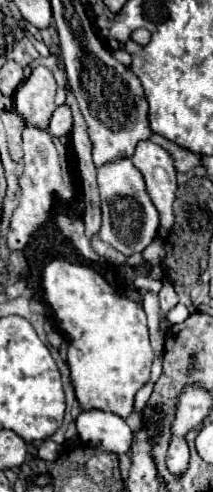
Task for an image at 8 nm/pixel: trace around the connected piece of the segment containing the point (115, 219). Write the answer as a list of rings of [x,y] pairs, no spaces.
[[[130,159],[110,161],[98,167],[98,187],[102,199],[102,227],[98,233],[100,239],[124,255],[144,251],[156,237],[158,211],[144,189],[142,173],[132,165]]]

